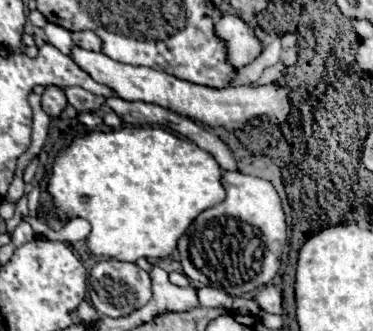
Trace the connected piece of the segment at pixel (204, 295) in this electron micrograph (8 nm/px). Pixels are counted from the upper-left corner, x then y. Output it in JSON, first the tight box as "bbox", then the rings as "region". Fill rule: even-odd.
{"bbox":[194,286,232,310],"region":[[[194,286],[194,292],[202,306],[222,306],[226,310],[230,310],[230,306],[232,306],[232,296],[228,296],[226,292],[220,292],[216,288],[208,288],[208,286],[196,288]]]}

